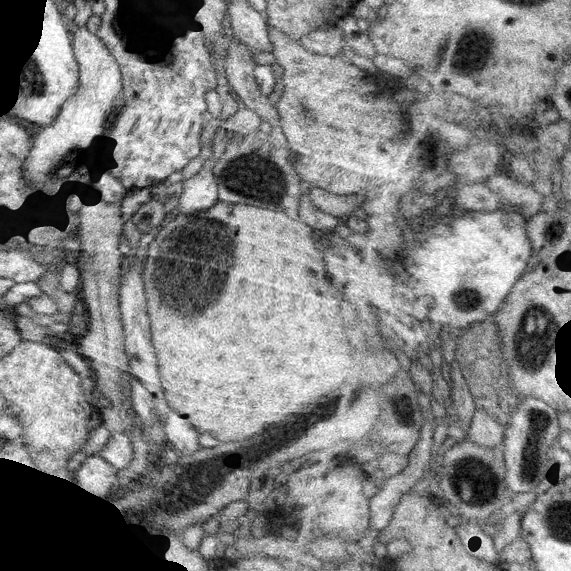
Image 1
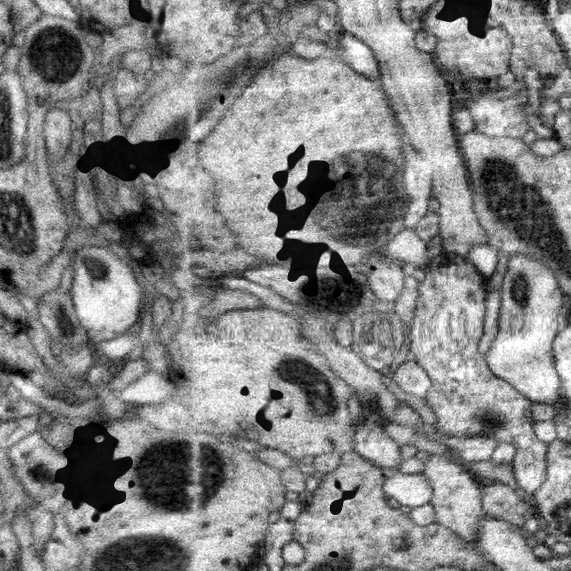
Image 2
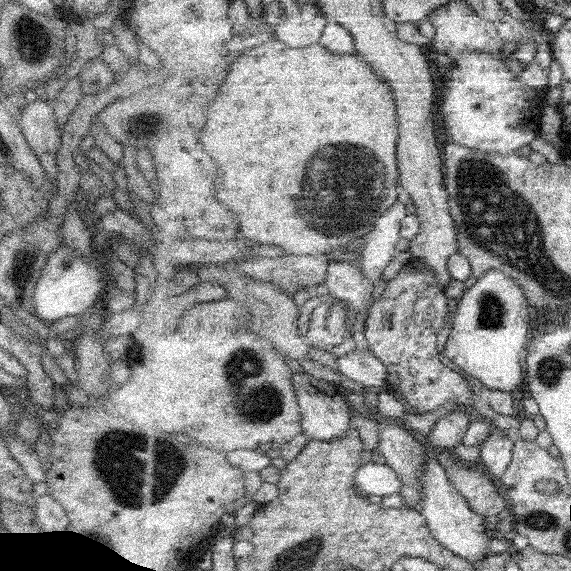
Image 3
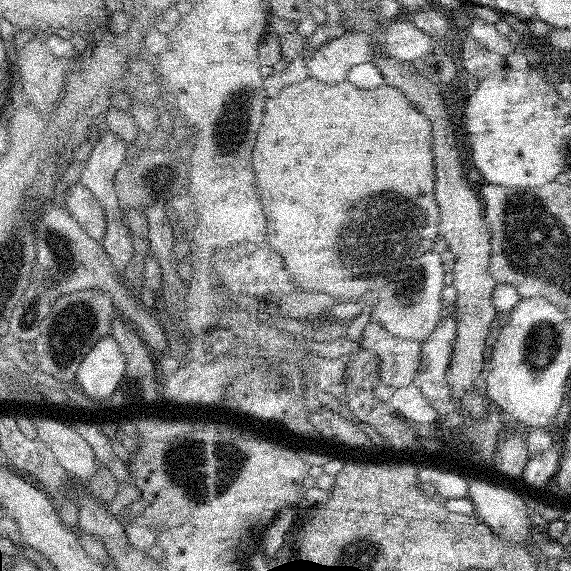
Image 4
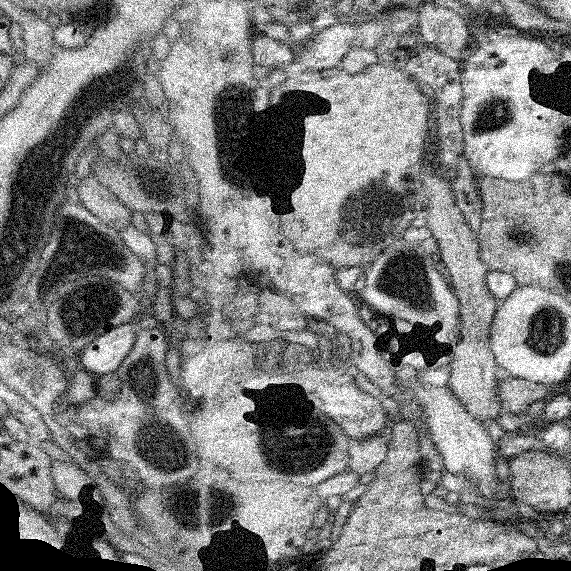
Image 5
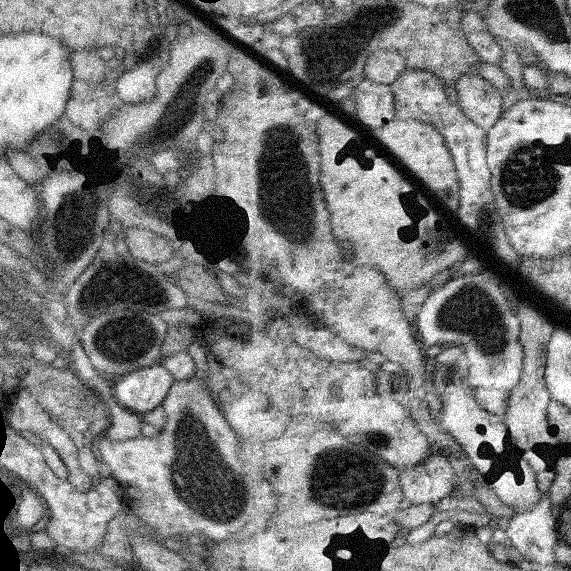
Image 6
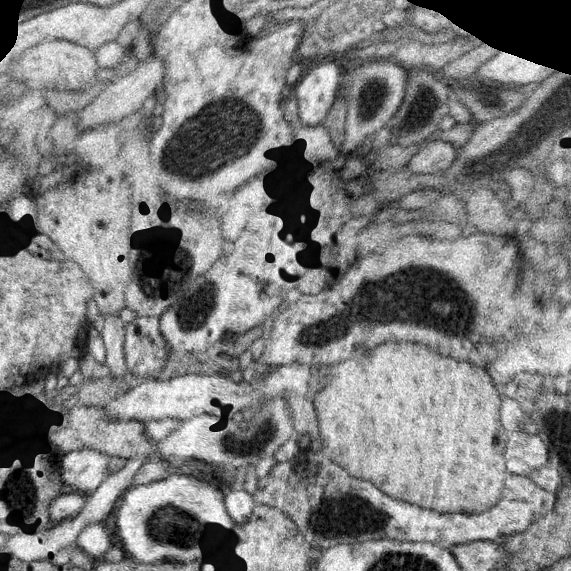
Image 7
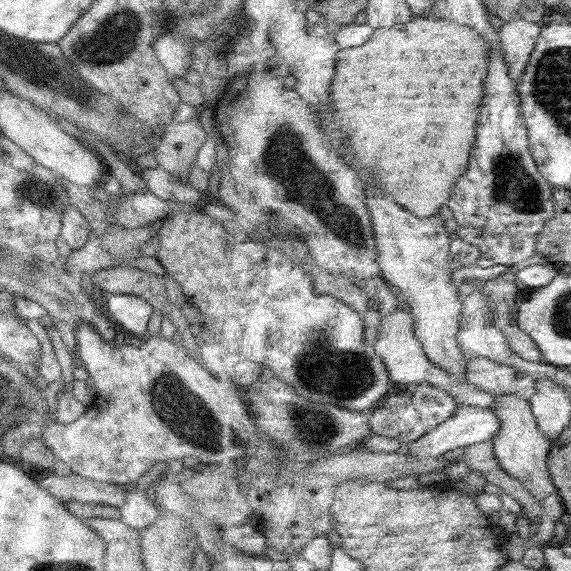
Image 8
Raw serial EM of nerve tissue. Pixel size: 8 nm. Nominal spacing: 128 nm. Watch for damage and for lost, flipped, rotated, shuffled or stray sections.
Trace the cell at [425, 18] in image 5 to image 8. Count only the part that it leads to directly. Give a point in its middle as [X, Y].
[519, 38]

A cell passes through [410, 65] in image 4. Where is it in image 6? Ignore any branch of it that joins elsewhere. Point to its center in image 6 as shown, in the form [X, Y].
[529, 416]

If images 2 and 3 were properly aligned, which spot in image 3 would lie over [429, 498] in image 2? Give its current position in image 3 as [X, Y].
[391, 487]

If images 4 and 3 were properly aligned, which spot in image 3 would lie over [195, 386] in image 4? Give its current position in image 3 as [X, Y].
[154, 316]

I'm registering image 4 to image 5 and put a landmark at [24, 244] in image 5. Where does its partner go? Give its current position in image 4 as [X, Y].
[14, 267]

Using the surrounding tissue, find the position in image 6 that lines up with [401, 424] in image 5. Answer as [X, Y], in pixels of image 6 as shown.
[452, 463]

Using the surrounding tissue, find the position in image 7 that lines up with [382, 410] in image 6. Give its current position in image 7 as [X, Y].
[211, 328]

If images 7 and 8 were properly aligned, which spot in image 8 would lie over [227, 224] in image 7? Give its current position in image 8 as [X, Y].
[243, 373]

